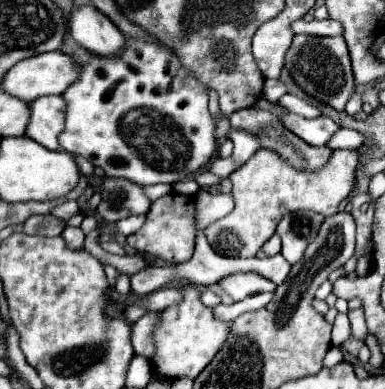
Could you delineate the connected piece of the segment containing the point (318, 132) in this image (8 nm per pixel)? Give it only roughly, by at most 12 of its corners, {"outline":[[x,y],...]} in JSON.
{"outline":[[261,98],[289,131],[323,147],[339,131],[331,117],[305,119]]}

